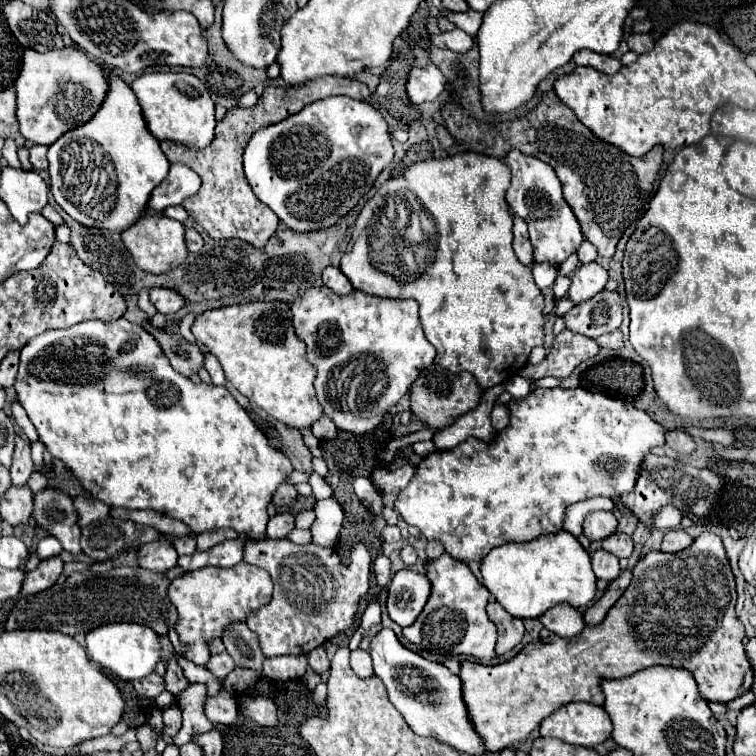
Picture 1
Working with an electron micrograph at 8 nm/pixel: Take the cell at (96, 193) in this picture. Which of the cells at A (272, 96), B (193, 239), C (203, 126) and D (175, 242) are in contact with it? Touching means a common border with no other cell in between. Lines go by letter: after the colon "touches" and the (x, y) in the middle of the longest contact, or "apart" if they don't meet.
A: touches (163, 153)
B: apart
C: touches (142, 114)
D: touches (133, 223)

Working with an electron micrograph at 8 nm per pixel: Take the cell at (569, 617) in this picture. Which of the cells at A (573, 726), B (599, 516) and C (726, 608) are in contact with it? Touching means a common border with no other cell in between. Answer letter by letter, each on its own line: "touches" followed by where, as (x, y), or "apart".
A: apart
B: apart
C: touches (568, 637)

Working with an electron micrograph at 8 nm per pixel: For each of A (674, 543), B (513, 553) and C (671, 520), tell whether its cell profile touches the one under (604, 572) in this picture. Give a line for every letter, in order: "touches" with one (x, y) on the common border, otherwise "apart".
A: apart
B: touches (593, 569)
C: apart

